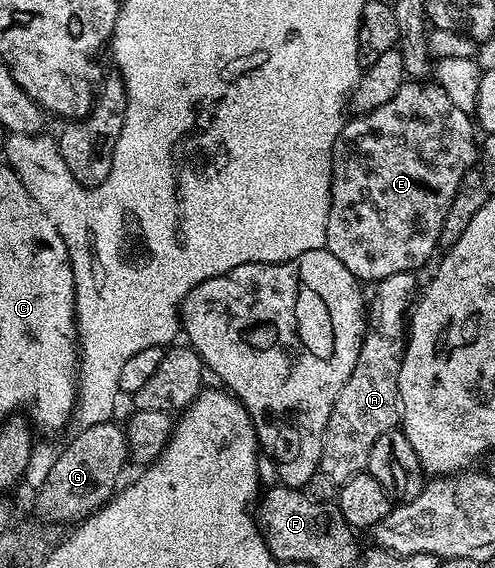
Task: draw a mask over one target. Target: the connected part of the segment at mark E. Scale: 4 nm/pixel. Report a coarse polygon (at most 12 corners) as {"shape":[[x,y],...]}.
{"shape":[[407,80],[344,121],[327,249],[418,271],[477,162],[476,123]]}

